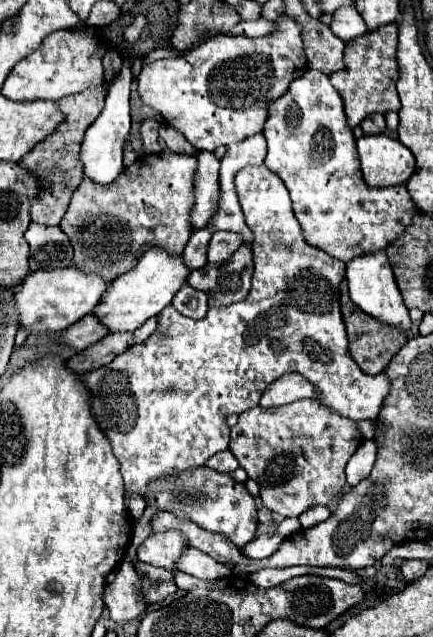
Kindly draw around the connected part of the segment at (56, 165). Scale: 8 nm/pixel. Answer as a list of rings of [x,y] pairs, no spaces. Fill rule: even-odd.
[[[108,50],[104,56],[104,84],[98,88],[90,88],[90,90],[78,92],[78,94],[64,96],[58,104],[60,104],[60,110],[64,112],[66,120],[60,124],[60,128],[52,136],[48,136],[40,144],[36,144],[34,150],[20,160],[20,164],[24,168],[30,168],[32,172],[40,174],[40,178],[44,182],[44,194],[40,194],[40,198],[36,198],[36,202],[32,202],[32,208],[30,208],[32,222],[40,222],[46,226],[60,224],[60,220],[68,208],[70,196],[76,190],[76,186],[80,184],[82,174],[84,174],[82,166],[80,166],[80,150],[82,150],[84,132],[102,112],[104,98],[108,94],[108,86],[116,78],[116,74],[120,74],[120,68],[122,68],[120,54],[116,50]]]

